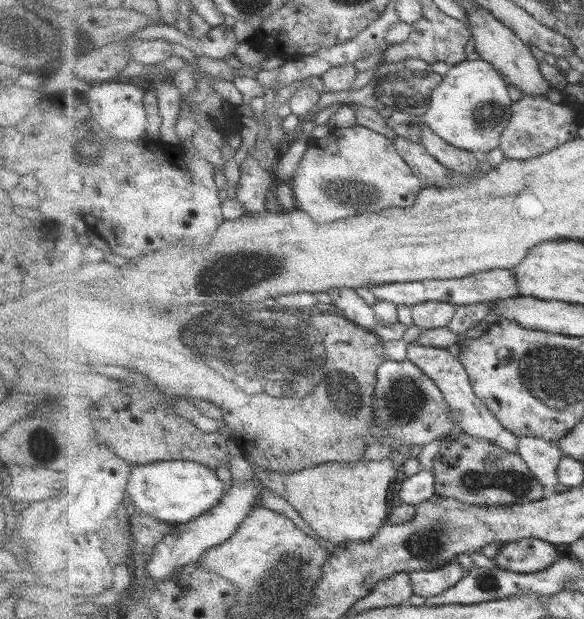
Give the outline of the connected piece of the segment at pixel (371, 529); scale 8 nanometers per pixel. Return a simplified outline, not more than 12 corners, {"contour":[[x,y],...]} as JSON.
{"contour":[[391,459],[261,481],[332,547],[390,520]]}

